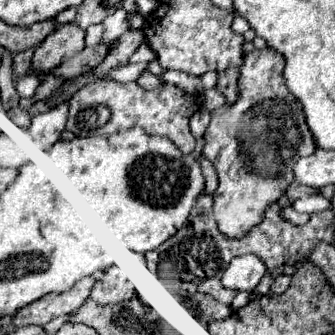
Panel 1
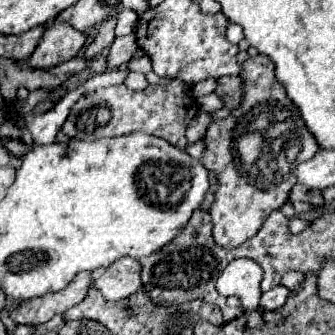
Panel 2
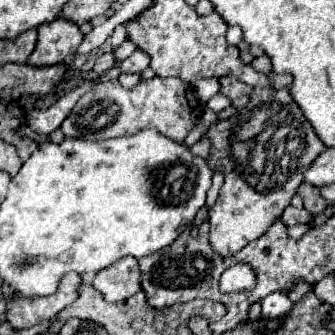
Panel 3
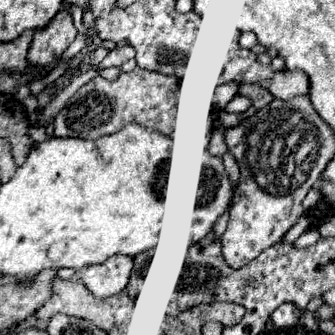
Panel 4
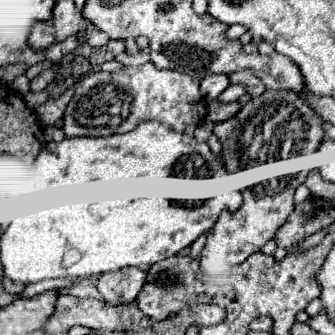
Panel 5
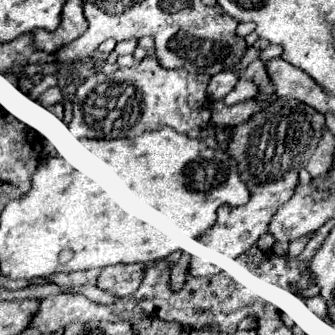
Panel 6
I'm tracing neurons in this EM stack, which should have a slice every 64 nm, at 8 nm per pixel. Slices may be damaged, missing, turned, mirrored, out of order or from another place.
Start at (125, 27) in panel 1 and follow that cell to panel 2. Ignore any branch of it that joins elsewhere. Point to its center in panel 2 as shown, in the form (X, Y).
(107, 32)

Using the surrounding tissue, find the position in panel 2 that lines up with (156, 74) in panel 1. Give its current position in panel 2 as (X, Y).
(152, 78)

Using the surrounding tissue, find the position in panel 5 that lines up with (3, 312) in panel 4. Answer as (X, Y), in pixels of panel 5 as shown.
(19, 325)

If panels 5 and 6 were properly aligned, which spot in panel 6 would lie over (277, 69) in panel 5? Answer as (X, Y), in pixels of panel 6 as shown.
(283, 72)

